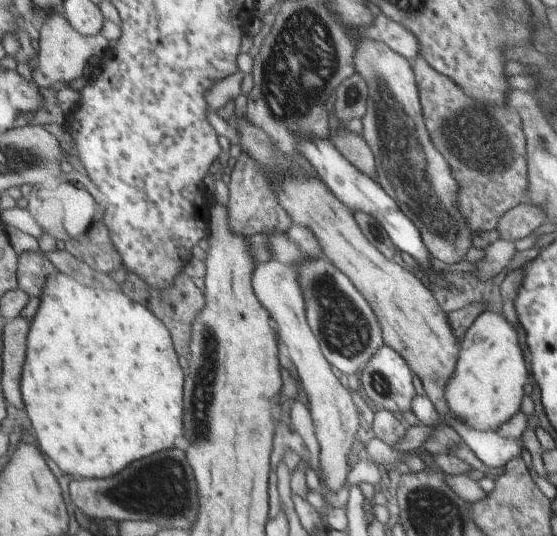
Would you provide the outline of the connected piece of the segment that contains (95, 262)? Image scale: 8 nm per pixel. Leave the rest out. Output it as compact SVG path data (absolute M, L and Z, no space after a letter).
M92 223L83 236L67 244L66 249L98 272L107 274L121 268L126 270L120 252L112 244L106 223Z

